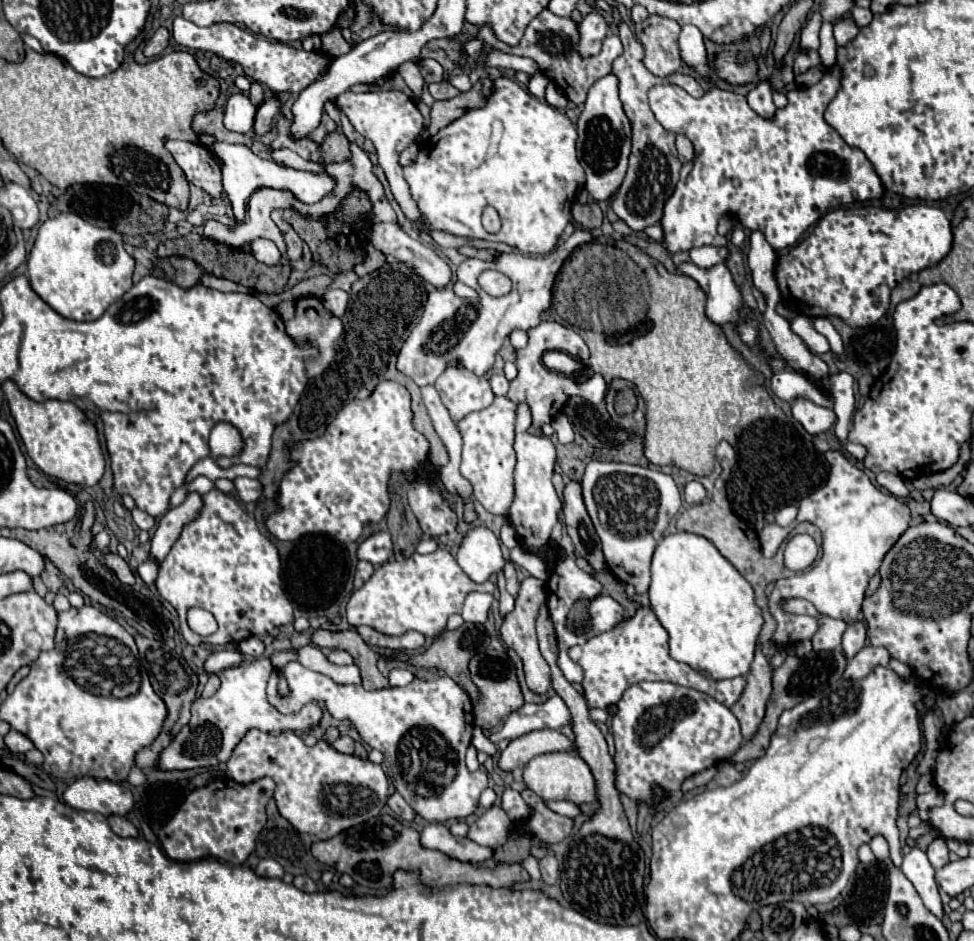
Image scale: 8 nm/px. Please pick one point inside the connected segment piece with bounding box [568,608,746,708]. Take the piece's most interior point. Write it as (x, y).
(637, 649)

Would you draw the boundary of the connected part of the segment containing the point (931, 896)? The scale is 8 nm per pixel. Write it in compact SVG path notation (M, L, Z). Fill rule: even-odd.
M912 848L908 854L904 854L902 872L914 884L916 892L924 900L924 906L940 918L944 910L942 910L940 894L938 894L938 884L934 880L934 868L928 856L920 848Z

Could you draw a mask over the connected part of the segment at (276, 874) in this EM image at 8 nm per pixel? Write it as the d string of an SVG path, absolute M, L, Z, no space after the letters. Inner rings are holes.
M264 858L256 866L256 874L258 876L268 876L268 878L282 878L284 876L284 868L276 860Z

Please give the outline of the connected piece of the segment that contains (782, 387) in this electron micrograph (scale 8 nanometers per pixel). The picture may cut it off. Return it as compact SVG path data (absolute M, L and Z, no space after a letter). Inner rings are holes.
M768 360L768 362L770 362L770 368L774 370L772 390L778 398L792 402L798 396L808 396L808 400L812 400L816 404L832 406L832 398L826 392L822 392L820 388L816 388L814 382L808 380L804 374L786 370L782 360Z

